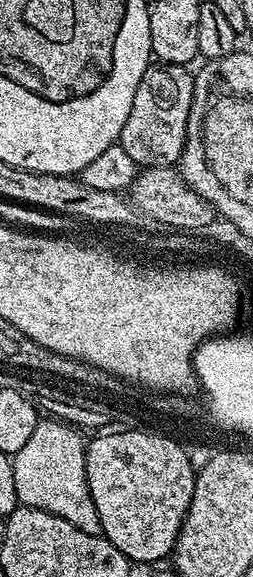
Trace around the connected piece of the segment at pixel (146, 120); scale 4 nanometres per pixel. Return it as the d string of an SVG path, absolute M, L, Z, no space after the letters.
M153 63L143 79L139 79L131 112L127 114L127 123L123 123L119 138L123 151L131 155L138 167L173 167L180 162L193 98L194 74L189 71L183 65Z

